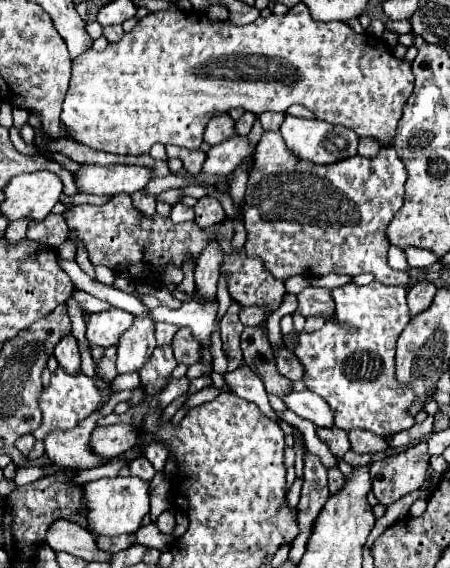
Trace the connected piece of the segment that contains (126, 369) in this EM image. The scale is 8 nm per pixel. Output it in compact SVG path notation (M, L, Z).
M134 317L134 323L126 333L122 333L118 341L118 373L132 373L140 371L150 353L156 347L154 339L156 323L152 317Z

